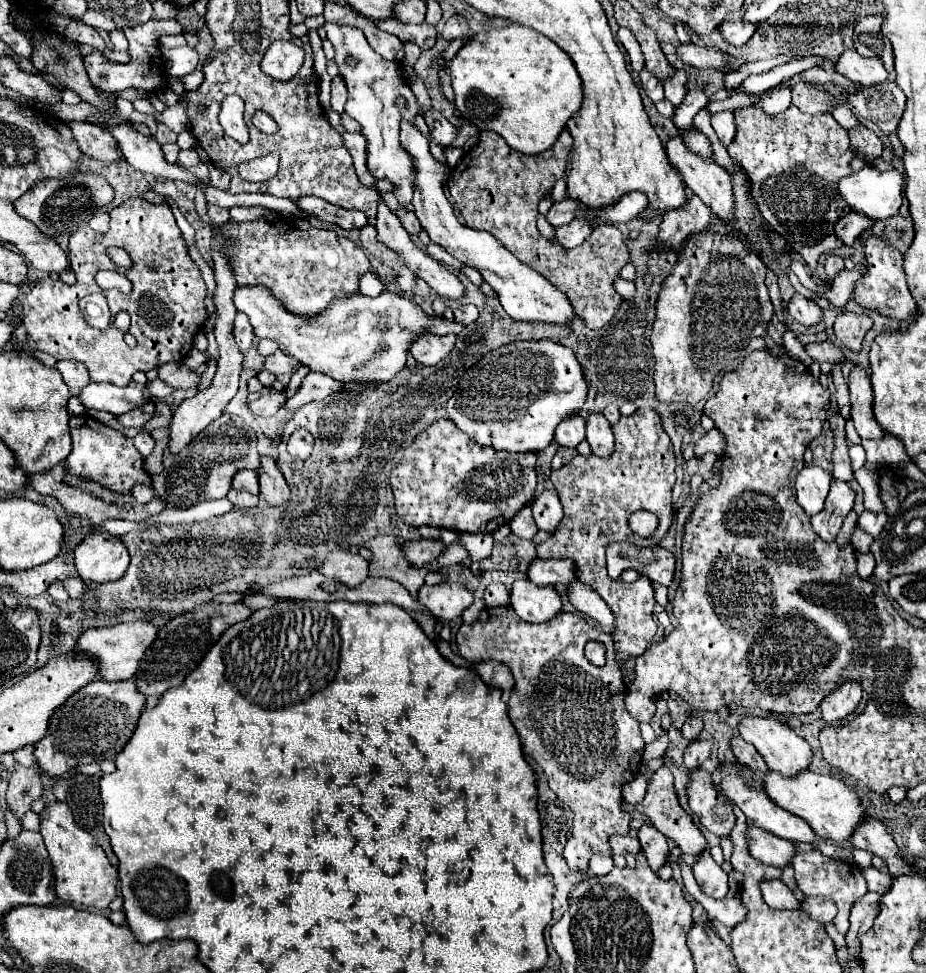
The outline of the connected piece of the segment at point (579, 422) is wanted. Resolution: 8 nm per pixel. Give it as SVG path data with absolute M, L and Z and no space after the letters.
M576 414L574 418L566 418L566 422L560 422L555 429L554 440L564 448L576 448L584 440L586 420Z

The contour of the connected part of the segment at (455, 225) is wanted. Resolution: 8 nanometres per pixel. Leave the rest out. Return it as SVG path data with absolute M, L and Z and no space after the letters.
M402 122L400 132L400 144L410 154L416 170L414 178L414 192L412 192L412 206L414 214L418 216L422 228L428 232L430 240L446 248L454 258L462 260L464 264L476 268L482 278L496 290L502 308L512 316L514 320L522 322L542 322L542 324L554 324L554 326L566 326L570 328L574 320L574 310L570 308L570 300L566 294L562 294L556 286L550 286L546 278L538 272L534 272L530 266L522 264L518 258L514 258L498 240L494 240L488 232L478 232L468 226L462 226L450 202L444 196L444 182L450 176L450 166L442 164L430 154L428 140L418 132L414 124Z

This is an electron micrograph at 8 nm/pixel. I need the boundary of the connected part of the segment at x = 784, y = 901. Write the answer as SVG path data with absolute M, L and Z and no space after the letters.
M782 880L762 882L760 888L762 888L762 896L766 904L770 904L776 910L800 910L802 908L802 902L794 894L794 890L790 890Z

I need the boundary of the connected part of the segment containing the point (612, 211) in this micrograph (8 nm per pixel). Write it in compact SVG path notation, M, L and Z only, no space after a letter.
M630 192L630 194L624 194L616 206L602 208L602 212L598 212L596 216L596 222L610 222L610 224L628 222L638 214L642 214L642 210L646 210L646 194Z

